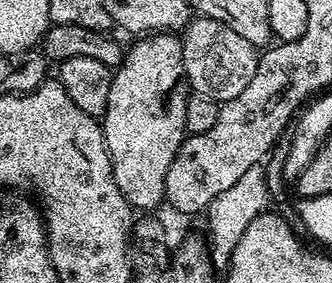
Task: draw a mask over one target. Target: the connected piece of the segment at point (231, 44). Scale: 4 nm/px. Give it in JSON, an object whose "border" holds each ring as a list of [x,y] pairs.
{"border":[[[208,16],[193,19],[182,33],[182,43],[184,75],[187,83],[192,83],[192,92],[206,94],[221,102],[233,100],[242,94],[242,90],[246,90],[250,78],[254,78],[258,59],[257,45],[234,34],[234,30],[230,30],[230,26],[220,20],[211,20]]]}

